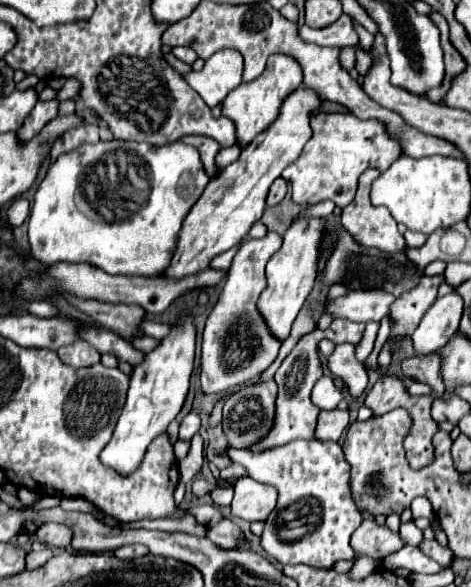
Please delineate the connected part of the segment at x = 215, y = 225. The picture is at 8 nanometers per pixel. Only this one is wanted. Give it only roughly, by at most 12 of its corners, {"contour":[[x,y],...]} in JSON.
{"contour":[[309,87],[189,211],[167,269],[181,279],[235,247],[311,139]]}

